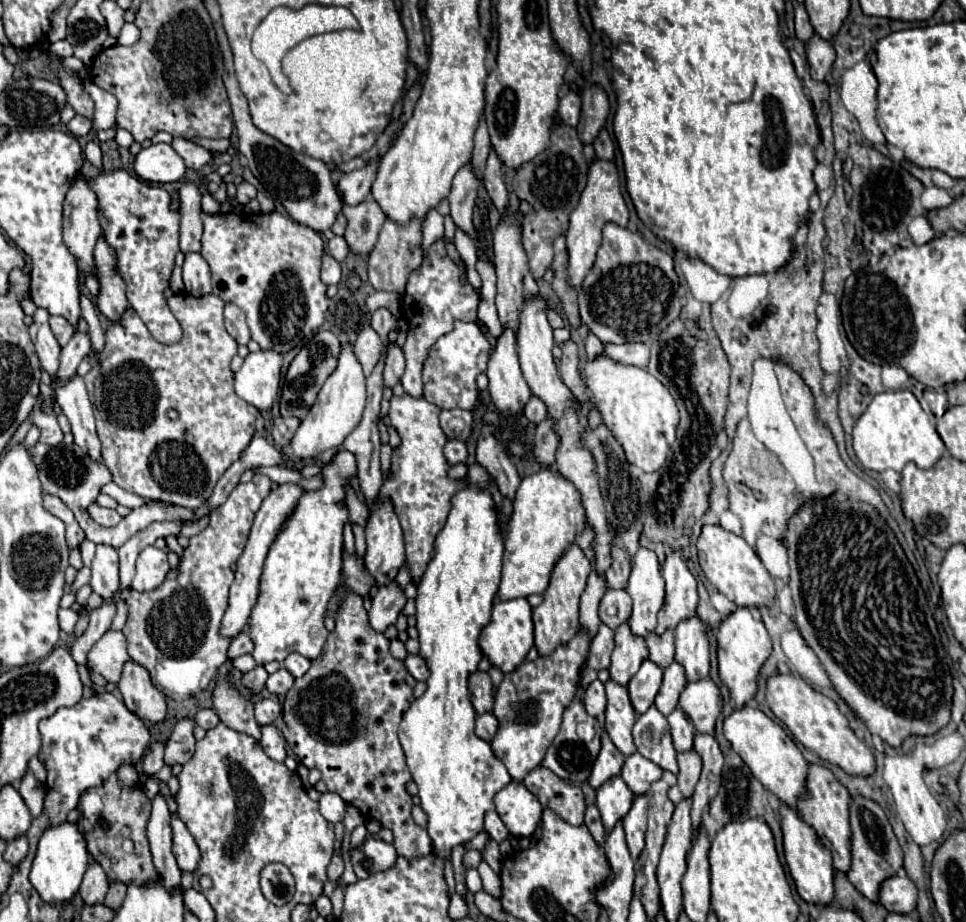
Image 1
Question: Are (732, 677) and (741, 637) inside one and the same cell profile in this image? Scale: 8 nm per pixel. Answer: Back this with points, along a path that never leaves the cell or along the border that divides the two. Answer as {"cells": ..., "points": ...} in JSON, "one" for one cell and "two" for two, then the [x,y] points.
{"cells":"one","points":[[730,661]]}

